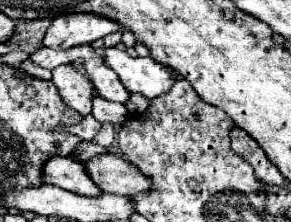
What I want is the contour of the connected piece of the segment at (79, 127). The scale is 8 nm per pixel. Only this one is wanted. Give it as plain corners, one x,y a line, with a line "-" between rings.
89,114
89,116
85,116
79,124
75,124
75,126
63,128
58,126
56,130
75,134
75,136
79,136
81,140
93,140
93,136
99,132
99,128
101,128
101,122
97,122
97,120

